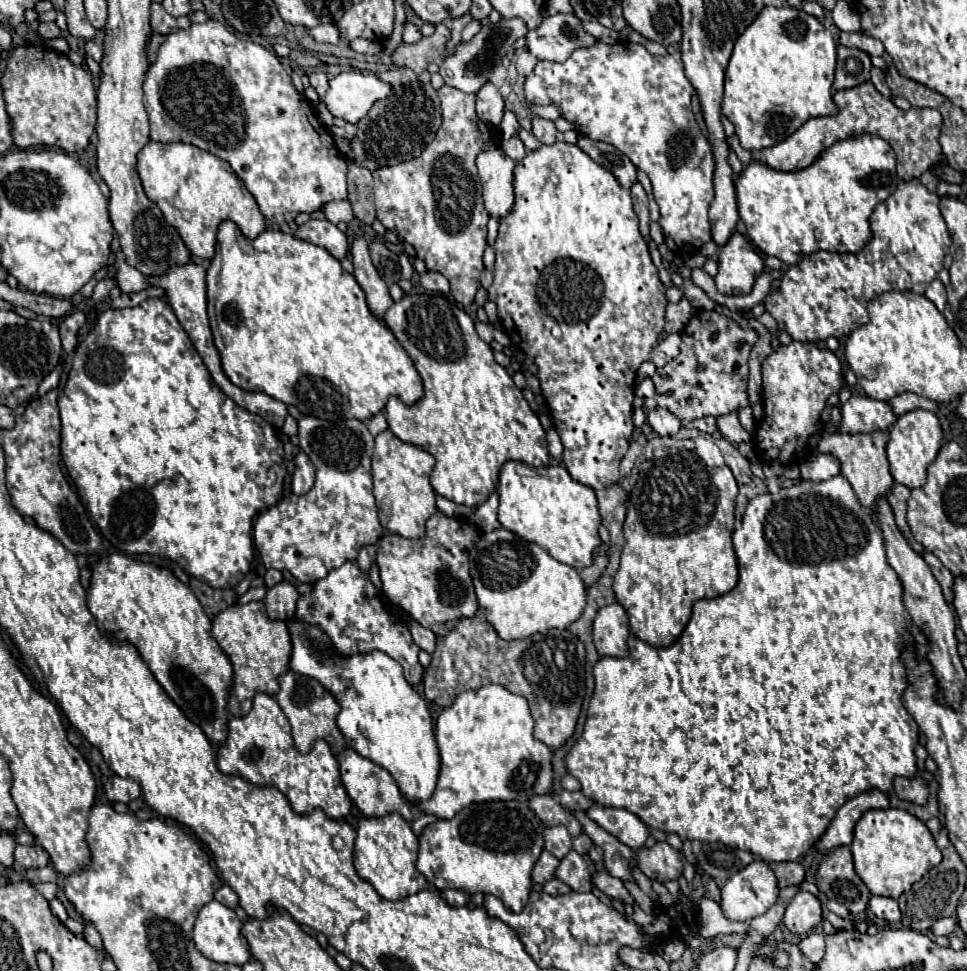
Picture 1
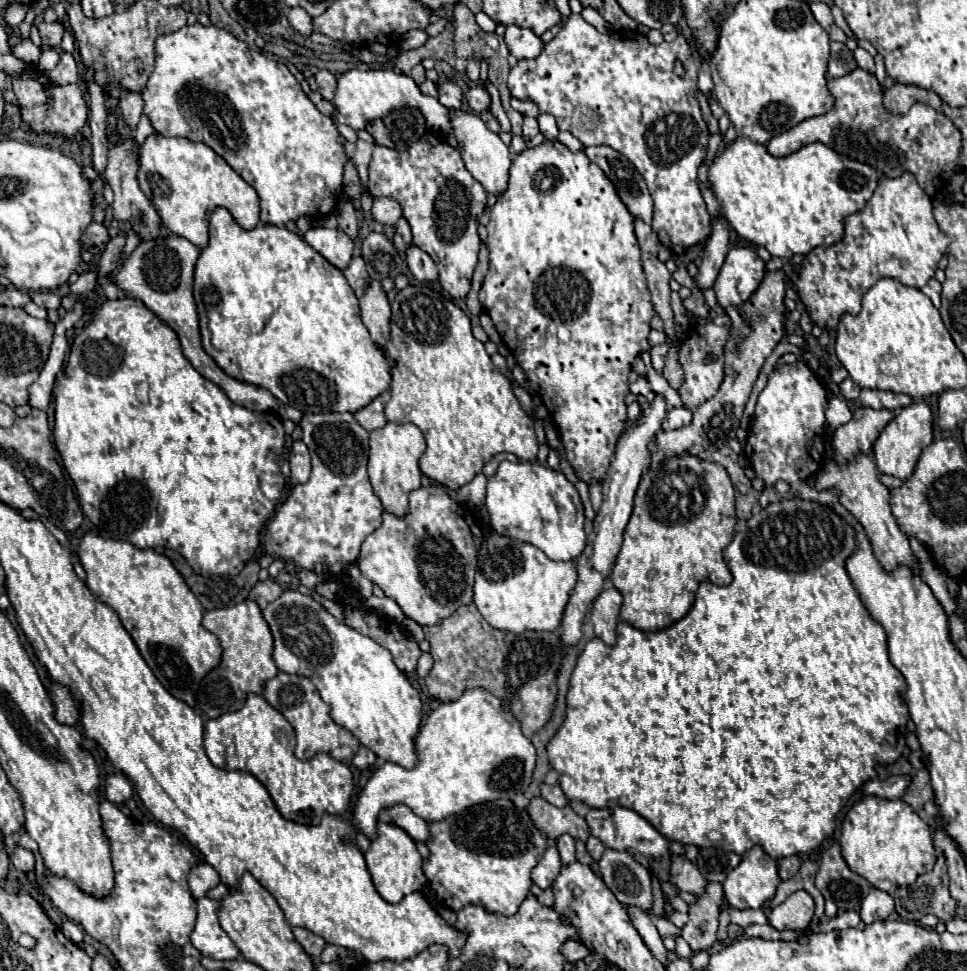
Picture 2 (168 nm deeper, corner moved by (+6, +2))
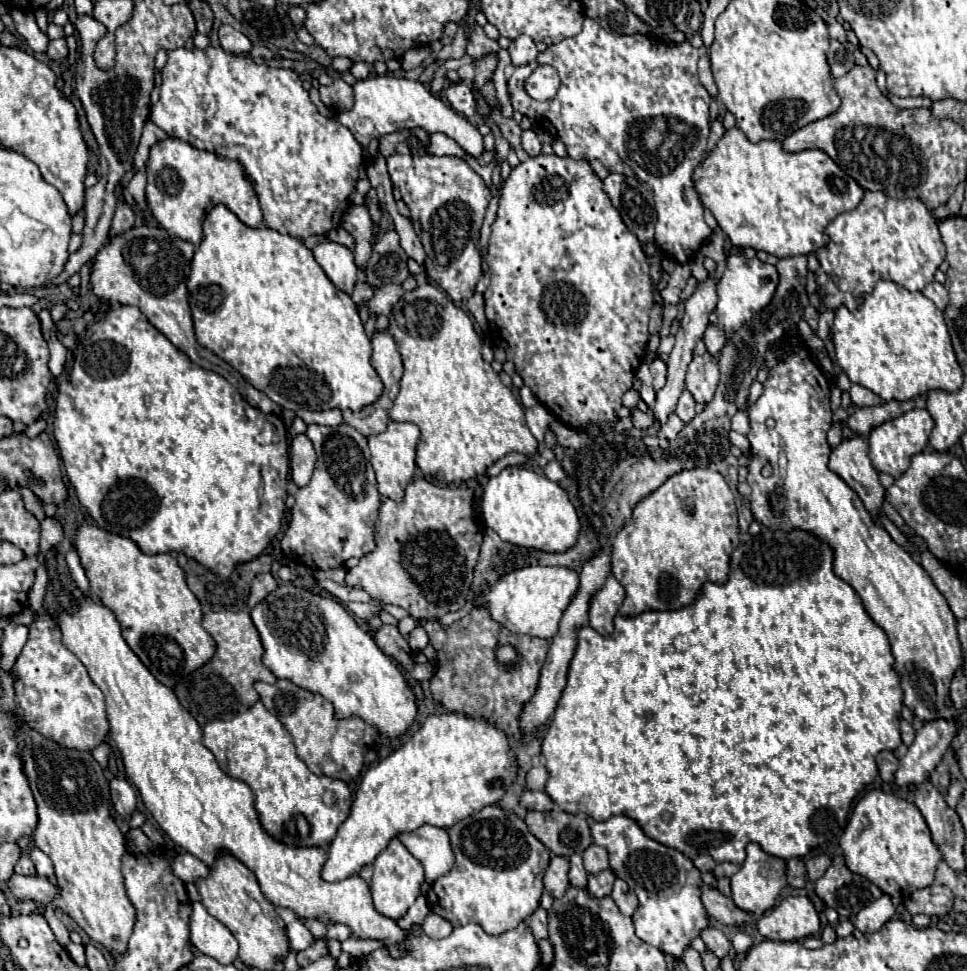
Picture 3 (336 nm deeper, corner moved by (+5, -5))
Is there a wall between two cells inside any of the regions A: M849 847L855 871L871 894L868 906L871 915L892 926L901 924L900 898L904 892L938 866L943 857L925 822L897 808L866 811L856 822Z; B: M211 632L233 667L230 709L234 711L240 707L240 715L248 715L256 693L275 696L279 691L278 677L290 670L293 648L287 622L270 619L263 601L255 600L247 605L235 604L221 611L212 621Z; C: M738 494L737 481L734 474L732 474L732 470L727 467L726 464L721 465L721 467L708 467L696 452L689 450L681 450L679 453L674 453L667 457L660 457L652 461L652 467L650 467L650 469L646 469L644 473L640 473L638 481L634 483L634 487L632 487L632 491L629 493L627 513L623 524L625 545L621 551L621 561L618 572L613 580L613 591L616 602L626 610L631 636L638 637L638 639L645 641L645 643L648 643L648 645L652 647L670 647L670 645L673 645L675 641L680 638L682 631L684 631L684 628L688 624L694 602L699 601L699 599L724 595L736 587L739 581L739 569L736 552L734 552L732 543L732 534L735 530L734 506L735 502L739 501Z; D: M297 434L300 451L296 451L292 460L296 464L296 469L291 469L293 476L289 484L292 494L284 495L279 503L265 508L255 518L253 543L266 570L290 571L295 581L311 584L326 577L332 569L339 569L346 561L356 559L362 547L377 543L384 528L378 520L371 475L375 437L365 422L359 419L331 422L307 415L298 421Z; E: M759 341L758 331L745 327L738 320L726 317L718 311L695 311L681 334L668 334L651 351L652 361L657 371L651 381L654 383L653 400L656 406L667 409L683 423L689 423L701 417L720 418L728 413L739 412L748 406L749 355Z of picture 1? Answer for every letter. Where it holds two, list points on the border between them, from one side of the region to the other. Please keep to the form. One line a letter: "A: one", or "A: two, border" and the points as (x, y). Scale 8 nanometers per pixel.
A: two, border (871, 896), (889, 896), (899, 900)
B: one
C: one
D: two, border (300, 451), (309, 458), (314, 468), (313, 485), (304, 494), (292, 494)
E: two, border (681, 334), (679, 352), (674, 358), (658, 368)

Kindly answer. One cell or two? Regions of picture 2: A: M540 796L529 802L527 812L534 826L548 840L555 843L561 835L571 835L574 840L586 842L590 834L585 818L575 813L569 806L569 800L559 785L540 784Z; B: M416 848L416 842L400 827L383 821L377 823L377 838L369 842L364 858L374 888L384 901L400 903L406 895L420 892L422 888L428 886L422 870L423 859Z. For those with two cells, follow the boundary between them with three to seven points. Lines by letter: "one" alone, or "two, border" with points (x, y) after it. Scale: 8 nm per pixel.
A: two, border (540, 795), (556, 806), (568, 805)
B: one

